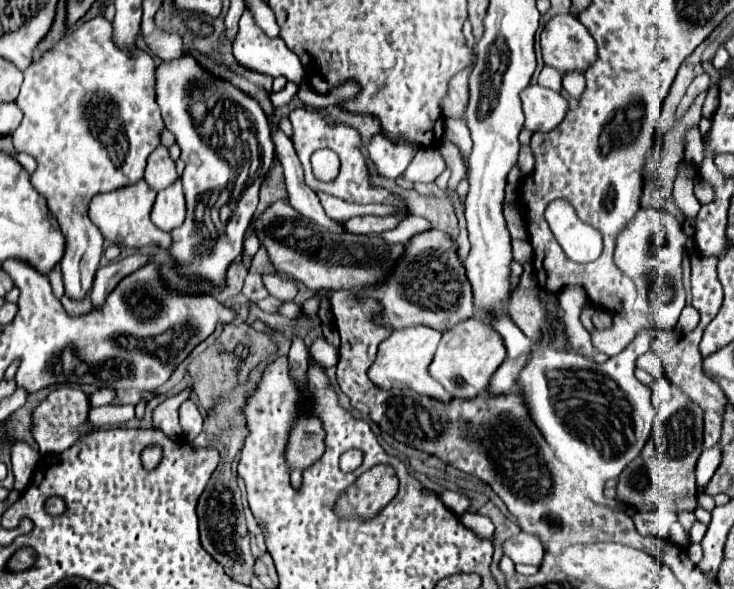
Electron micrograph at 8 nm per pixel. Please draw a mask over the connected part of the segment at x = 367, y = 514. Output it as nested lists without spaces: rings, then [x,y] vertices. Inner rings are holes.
[[[373,466],[339,496],[335,510],[341,518],[357,516],[361,520],[369,520],[395,498],[397,486],[399,482],[391,466]]]

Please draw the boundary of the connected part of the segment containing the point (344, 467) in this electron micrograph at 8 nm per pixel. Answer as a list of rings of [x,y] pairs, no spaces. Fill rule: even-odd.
[[[351,449],[343,453],[340,457],[339,466],[343,472],[351,472],[357,469],[363,460],[363,453],[359,450]]]

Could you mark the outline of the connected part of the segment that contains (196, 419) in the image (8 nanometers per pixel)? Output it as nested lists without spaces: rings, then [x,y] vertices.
[[[185,400],[179,408],[179,422],[183,428],[184,436],[189,440],[195,440],[201,434],[201,426],[203,426],[203,416],[197,408],[195,402]]]

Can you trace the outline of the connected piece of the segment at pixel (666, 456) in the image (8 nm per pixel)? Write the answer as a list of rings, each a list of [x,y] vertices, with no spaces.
[[[673,388],[671,402],[657,410],[649,442],[645,444],[641,454],[619,474],[617,500],[641,512],[669,510],[679,514],[681,510],[695,510],[697,490],[693,472],[701,450],[703,450],[703,412],[685,394]]]

